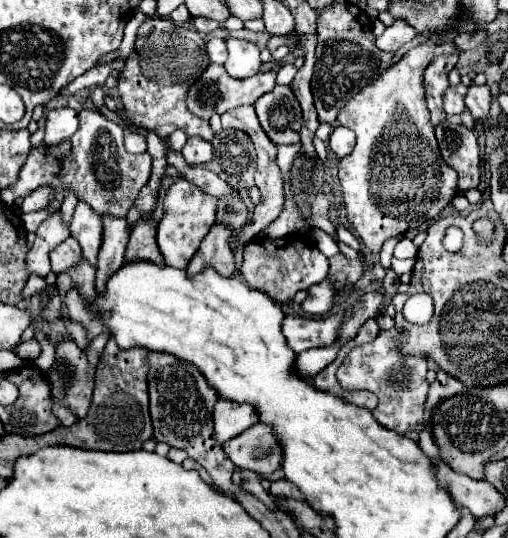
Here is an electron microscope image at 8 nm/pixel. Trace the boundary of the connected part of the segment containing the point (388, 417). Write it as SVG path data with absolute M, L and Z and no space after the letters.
M398 330L380 332L374 342L356 346L348 352L344 362L338 368L338 380L348 390L370 390L378 396L378 406L374 408L374 418L384 424L388 430L398 434L420 432L424 428L424 402L428 394L426 380L426 360L424 358L404 358L394 352L394 338Z

